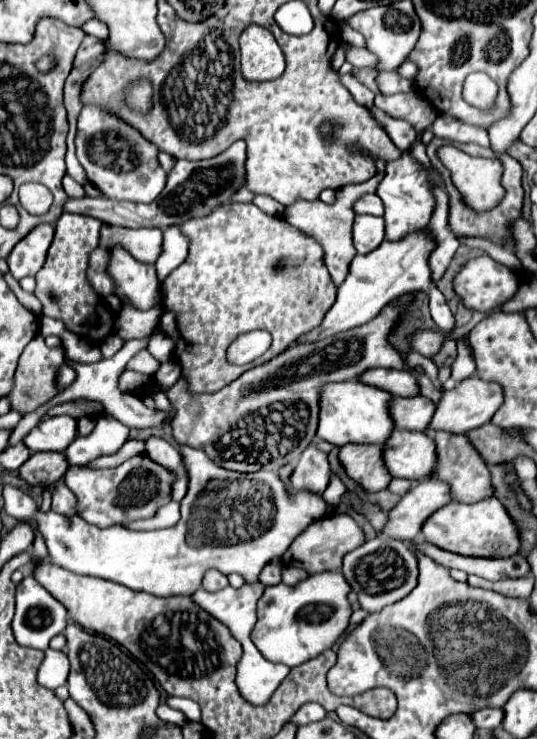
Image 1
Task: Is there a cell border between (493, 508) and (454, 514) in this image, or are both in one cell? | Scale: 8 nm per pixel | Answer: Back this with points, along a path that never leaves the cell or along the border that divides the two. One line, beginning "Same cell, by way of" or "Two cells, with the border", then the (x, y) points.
Same cell, by way of (475, 522)

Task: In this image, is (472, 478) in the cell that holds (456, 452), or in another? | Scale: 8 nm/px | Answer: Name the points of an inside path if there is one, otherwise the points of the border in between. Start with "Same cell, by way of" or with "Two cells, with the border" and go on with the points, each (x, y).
Same cell, by way of (454, 467)

